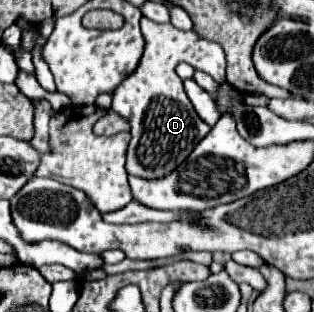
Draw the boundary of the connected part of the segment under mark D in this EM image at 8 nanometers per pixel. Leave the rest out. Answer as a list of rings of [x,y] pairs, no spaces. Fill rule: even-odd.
[[[142,18],[140,26],[146,38],[144,56],[138,70],[130,74],[130,78],[126,78],[118,90],[114,90],[112,110],[126,118],[132,126],[132,138],[126,152],[126,172],[144,180],[158,180],[174,172],[196,148],[196,144],[210,132],[210,126],[202,122],[198,114],[194,114],[194,108],[182,90],[182,80],[176,74],[176,66],[180,62],[188,62],[194,68],[218,78],[218,82],[224,82],[226,58],[220,44],[210,42],[194,32],[182,32],[172,24],[156,24],[148,18]]]

